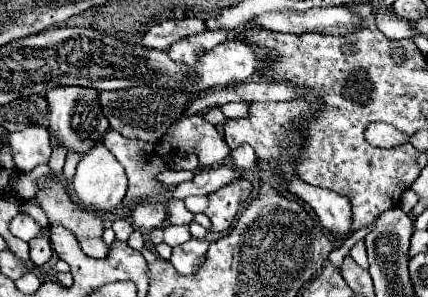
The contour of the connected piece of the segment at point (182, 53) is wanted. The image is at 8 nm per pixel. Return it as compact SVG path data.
M204 31L204 35L194 35L194 39L184 39L176 47L168 49L168 55L176 61L184 63L196 63L200 51L206 51L208 47L214 47L216 43L222 43L228 39L228 31Z

